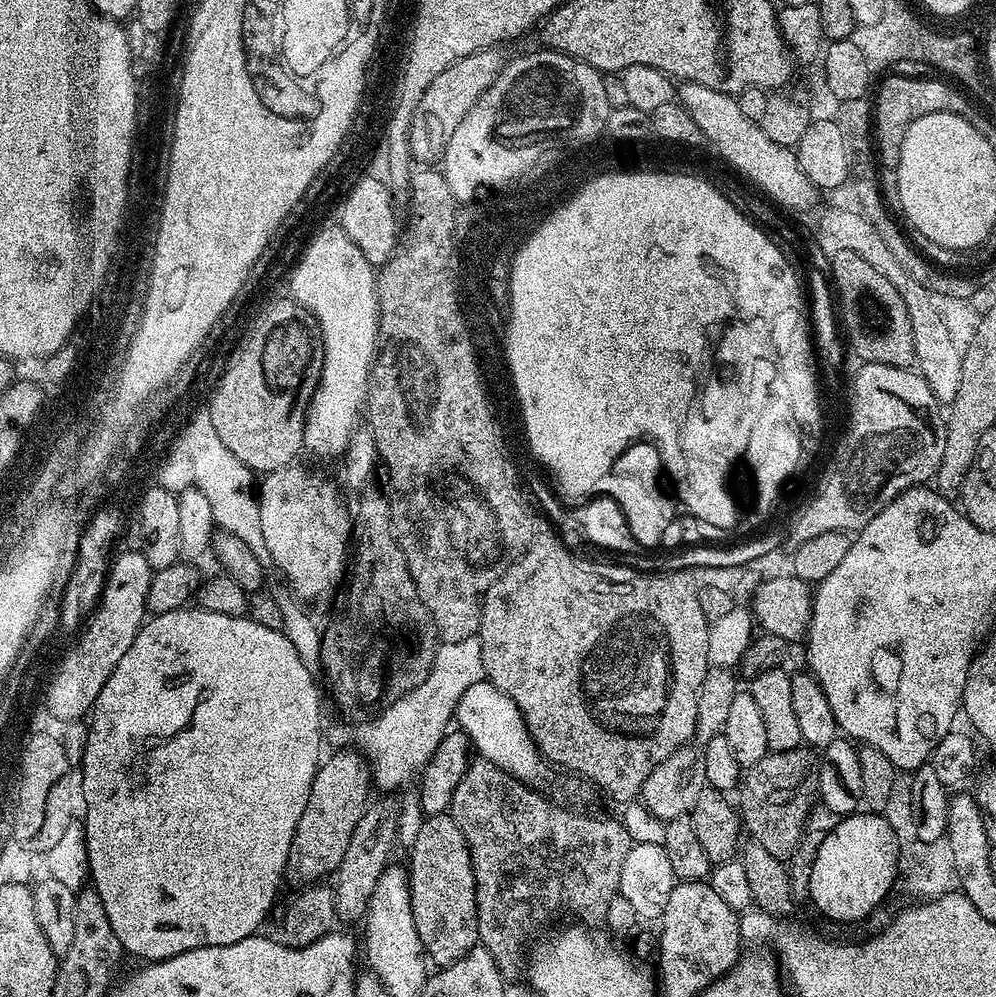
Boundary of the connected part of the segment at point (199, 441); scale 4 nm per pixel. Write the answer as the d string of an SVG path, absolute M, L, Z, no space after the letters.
M200 414L184 430L184 436L180 437L172 446L162 468L158 472L157 483L159 487L168 489L171 492L180 493L183 489L198 488L202 494L209 499L211 504L211 513L214 514L216 526L221 531L234 534L236 538L241 539L250 550L256 550L259 553L267 553L266 538L262 533L262 516L259 504L259 497L252 486L254 473L246 465L231 455L224 446L217 431L214 430L214 424L210 422L207 414Z

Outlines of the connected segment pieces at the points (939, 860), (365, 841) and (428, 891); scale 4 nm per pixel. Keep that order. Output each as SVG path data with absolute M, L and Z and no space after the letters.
M899 796L893 799L892 804L884 807L881 815L890 822L891 828L898 838L899 844L899 862L897 880L895 883L895 895L904 895L906 886L912 891L918 891L919 897L927 899L936 899L944 896L946 893L957 889L957 874L954 866L953 852L945 841L936 841L934 843L922 842L916 834L916 826L913 822L913 810L911 799L900 799Z
M390 798L373 799L364 809L363 816L358 820L358 825L354 828L354 835L350 838L350 844L346 848L345 857L339 863L338 868L334 873L336 884L333 885L335 912L337 919L342 922L361 921L364 913L368 910L369 898L374 892L374 887L377 886L378 878L384 873L388 867L389 860L394 844L398 842L399 837L399 809L400 804L397 800Z
M451 814L429 816L422 822L422 830L410 841L412 857L406 863L410 906L414 926L424 947L424 955L437 969L458 962L471 948L480 943L476 883L470 862L470 850L458 822Z

